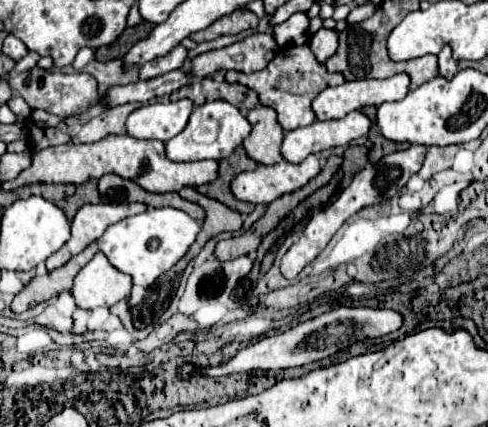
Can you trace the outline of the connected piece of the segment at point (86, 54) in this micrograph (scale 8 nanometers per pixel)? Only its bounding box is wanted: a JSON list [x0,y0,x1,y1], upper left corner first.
[72,47,94,71]

